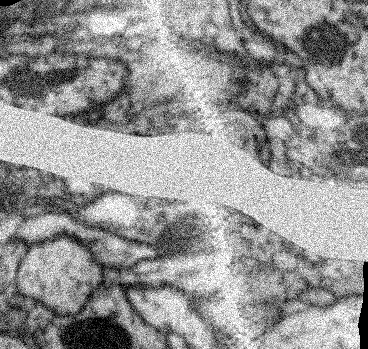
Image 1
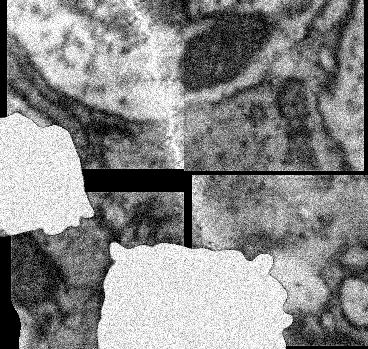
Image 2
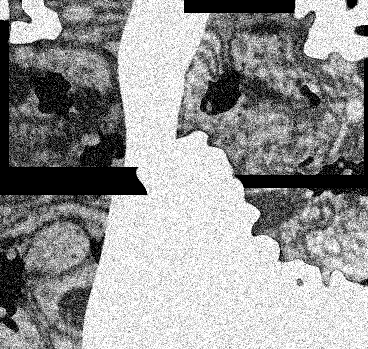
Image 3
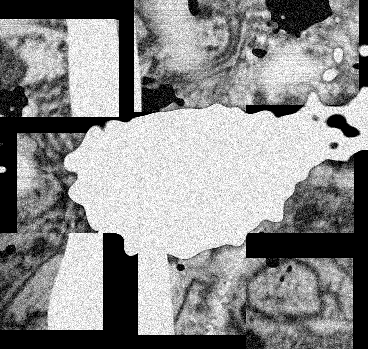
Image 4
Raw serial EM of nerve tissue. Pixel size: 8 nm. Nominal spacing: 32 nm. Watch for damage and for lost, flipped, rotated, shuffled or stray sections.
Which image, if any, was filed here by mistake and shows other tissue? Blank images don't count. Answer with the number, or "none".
2

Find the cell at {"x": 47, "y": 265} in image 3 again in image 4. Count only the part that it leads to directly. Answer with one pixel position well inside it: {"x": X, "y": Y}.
{"x": 286, "y": 289}

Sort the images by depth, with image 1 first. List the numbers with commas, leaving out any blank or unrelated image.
1, 3, 4

